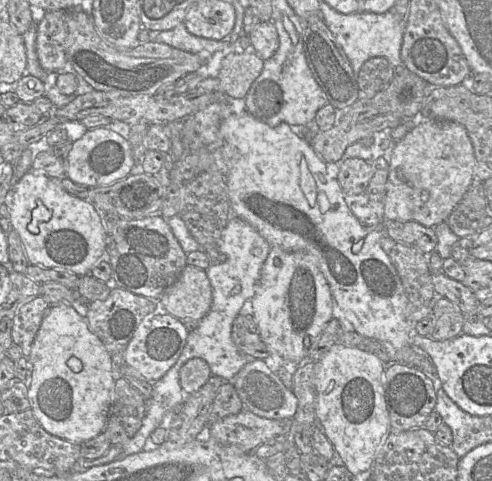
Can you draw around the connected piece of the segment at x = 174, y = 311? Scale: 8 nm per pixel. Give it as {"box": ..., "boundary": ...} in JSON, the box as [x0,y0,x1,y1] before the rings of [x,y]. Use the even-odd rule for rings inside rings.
{"box":[158,265,212,332],"boundary":[[[186,265],[183,271],[176,278],[176,280],[163,291],[158,300],[158,303],[160,310],[184,322],[188,326],[189,332],[190,326],[198,323],[209,312],[211,308],[212,289],[210,281],[207,277],[206,270],[195,266]]]}

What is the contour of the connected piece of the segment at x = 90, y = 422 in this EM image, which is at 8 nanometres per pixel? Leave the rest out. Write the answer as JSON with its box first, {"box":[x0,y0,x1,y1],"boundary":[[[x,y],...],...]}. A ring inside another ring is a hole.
{"box":[28,305,115,445],"boundary":[[[70,305],[50,307],[32,343],[29,360],[31,363],[31,379],[28,386],[30,409],[46,432],[80,445],[104,432],[113,400],[115,378],[111,357],[103,341],[89,328],[86,317],[80,316]]]}

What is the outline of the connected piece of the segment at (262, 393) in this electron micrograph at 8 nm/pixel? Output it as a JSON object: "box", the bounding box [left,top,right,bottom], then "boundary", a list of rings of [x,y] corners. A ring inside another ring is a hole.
{"box":[231,359,298,420],"boundary":[[[253,359],[231,380],[241,400],[242,410],[249,411],[259,417],[275,420],[292,419],[298,401],[294,392],[286,388],[280,378],[269,368],[263,359]]]}

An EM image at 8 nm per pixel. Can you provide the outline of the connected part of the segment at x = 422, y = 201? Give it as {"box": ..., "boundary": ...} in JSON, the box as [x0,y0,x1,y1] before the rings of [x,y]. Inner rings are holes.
{"box":[384,119,474,228],"boundary":[[[417,119],[409,132],[396,142],[391,154],[384,202],[384,219],[398,222],[415,221],[432,228],[442,222],[446,223],[447,217],[471,185],[474,172],[473,145],[462,125],[453,121]]]}

